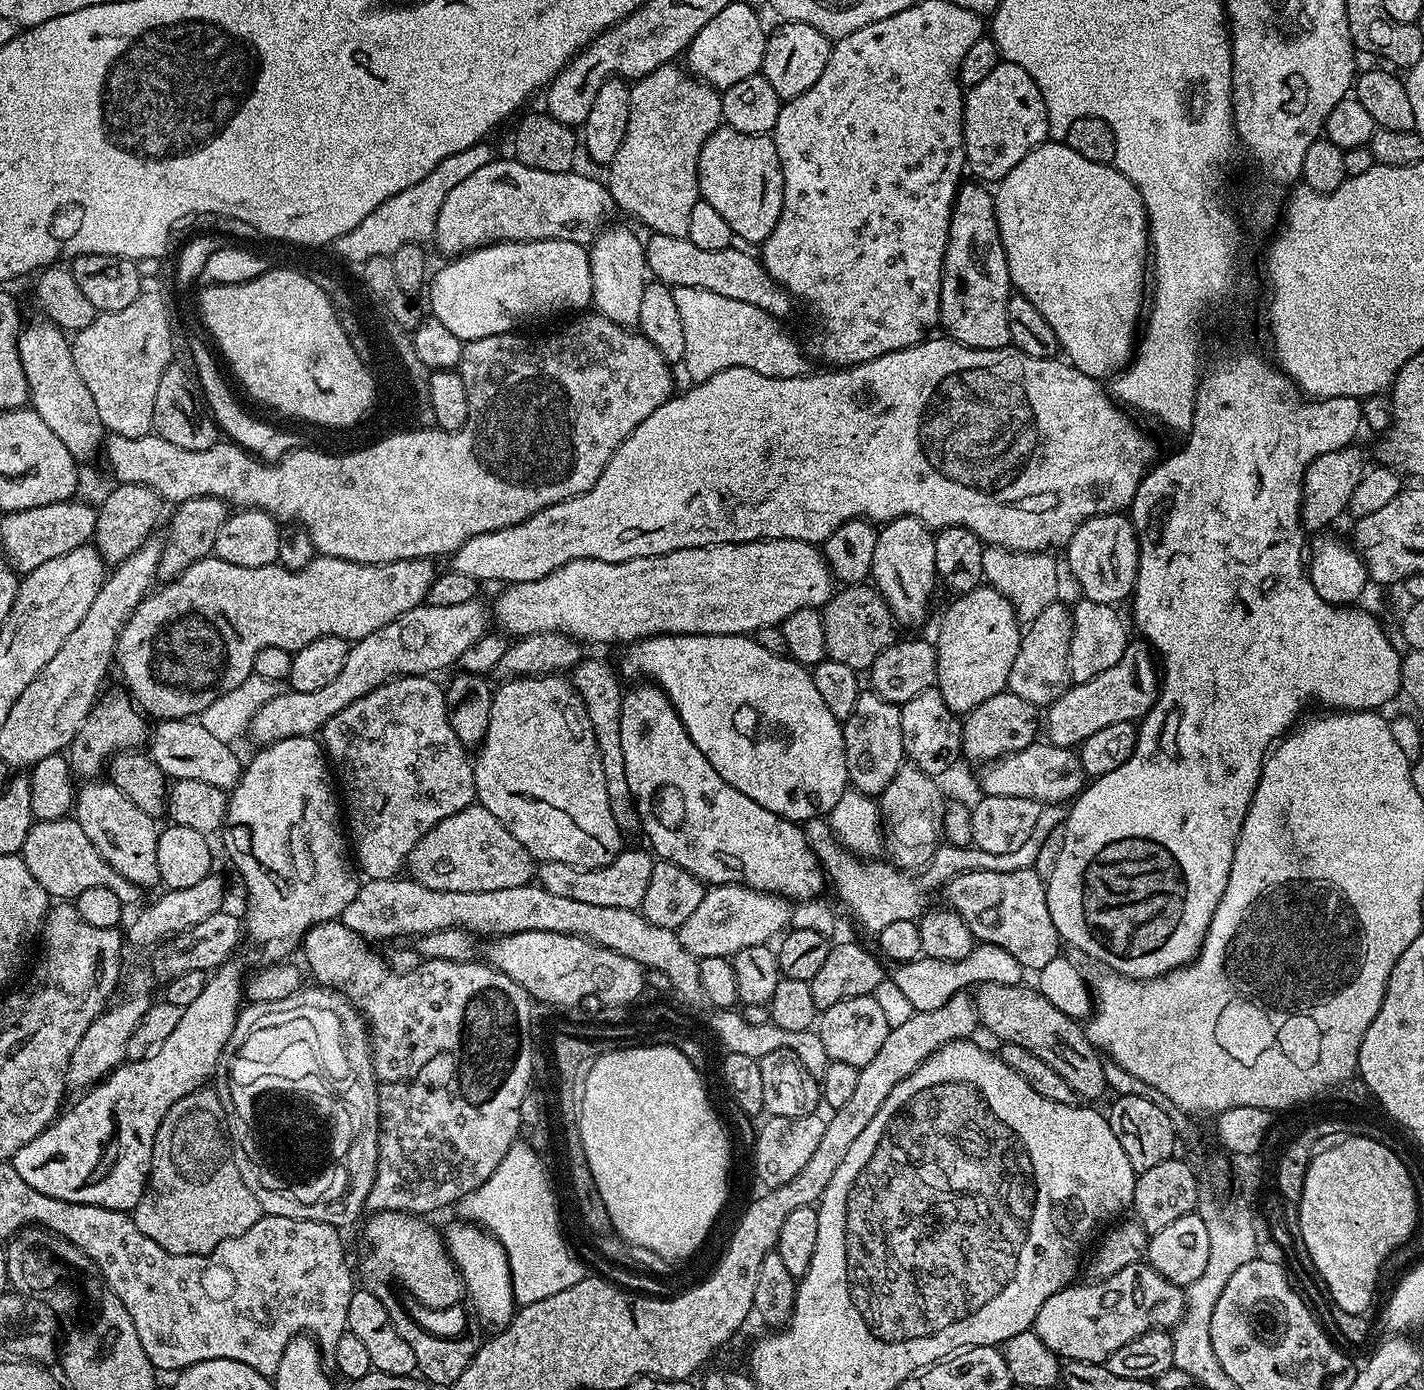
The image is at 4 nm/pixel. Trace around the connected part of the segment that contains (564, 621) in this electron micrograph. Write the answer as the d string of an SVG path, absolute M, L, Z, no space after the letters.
M751 540L741 544L711 544L701 548L687 548L674 550L670 554L661 556L639 556L630 558L626 562L602 562L601 560L575 560L561 568L555 568L546 578L538 578L534 582L509 584L503 589L505 592L494 604L494 620L501 624L509 637L519 638L538 634L539 632L560 632L564 636L572 636L576 640L588 644L620 644L627 646L637 640L645 640L651 636L743 636L756 633L762 627L783 625L794 610L803 608L823 609L834 591L834 577L824 560L824 553L817 545L807 544L801 540Z

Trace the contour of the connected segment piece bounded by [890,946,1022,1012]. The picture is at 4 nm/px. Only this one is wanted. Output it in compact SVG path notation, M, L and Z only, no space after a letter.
M976 946L972 953L961 960L939 960L921 955L914 960L905 960L897 963L896 968L891 969L890 978L902 995L910 1002L913 1012L922 1010L938 1010L938 1006L946 1006L954 994L971 989L973 986L981 986L988 983L998 983L1002 986L1016 986L1021 983L1022 969L1014 954L1002 950L1002 946Z

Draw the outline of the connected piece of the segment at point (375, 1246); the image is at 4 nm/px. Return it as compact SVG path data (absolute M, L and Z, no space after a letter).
M374 1212L367 1218L369 1220L364 1224L363 1247L372 1252L372 1256L368 1256L368 1268L372 1268L372 1272L380 1272L380 1276L388 1272L393 1285L401 1284L413 1301L419 1301L422 1306L432 1307L434 1310L460 1304L465 1299L464 1280L448 1253L447 1245L441 1233L436 1233L435 1226L424 1221L427 1219L423 1215L415 1212Z

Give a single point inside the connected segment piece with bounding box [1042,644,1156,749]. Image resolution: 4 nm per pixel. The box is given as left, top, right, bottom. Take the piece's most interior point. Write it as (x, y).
(1083, 709)

